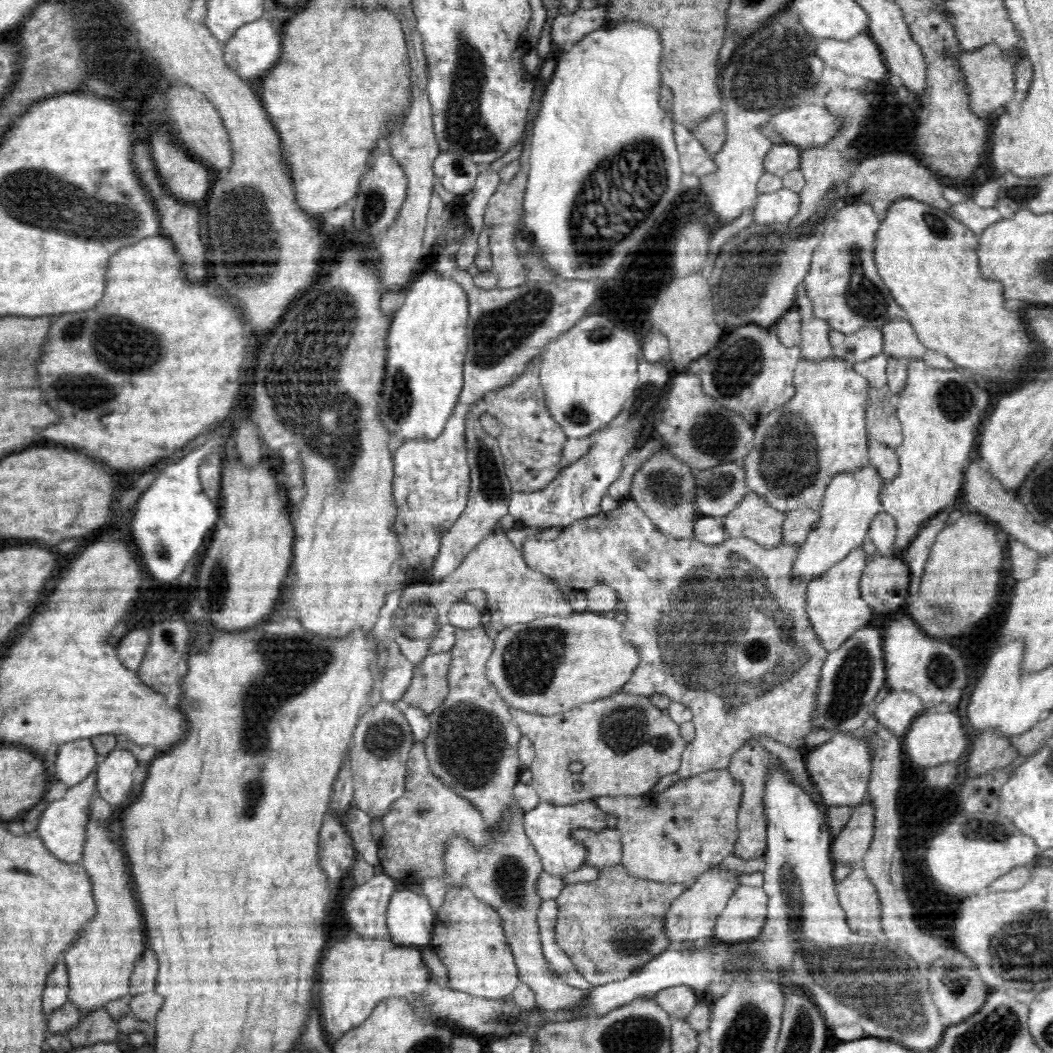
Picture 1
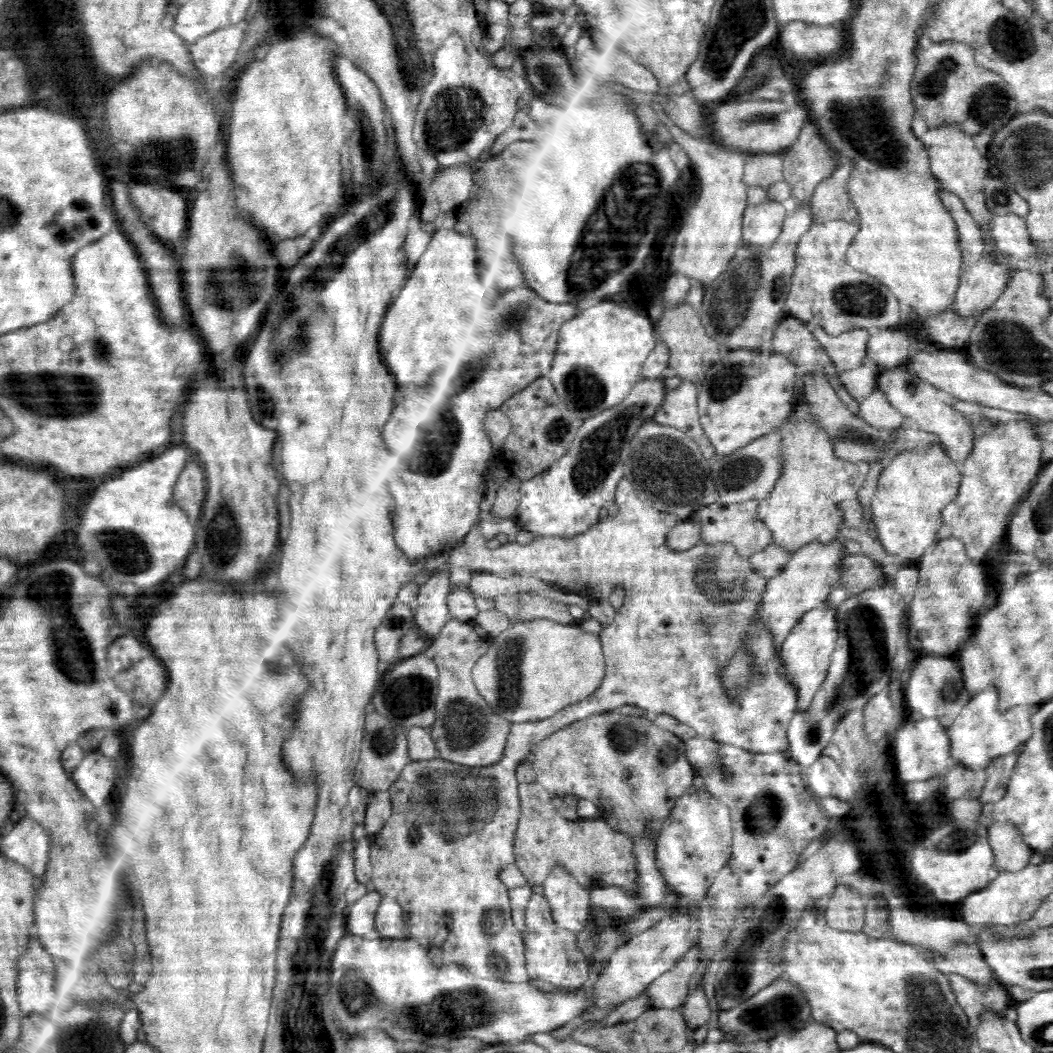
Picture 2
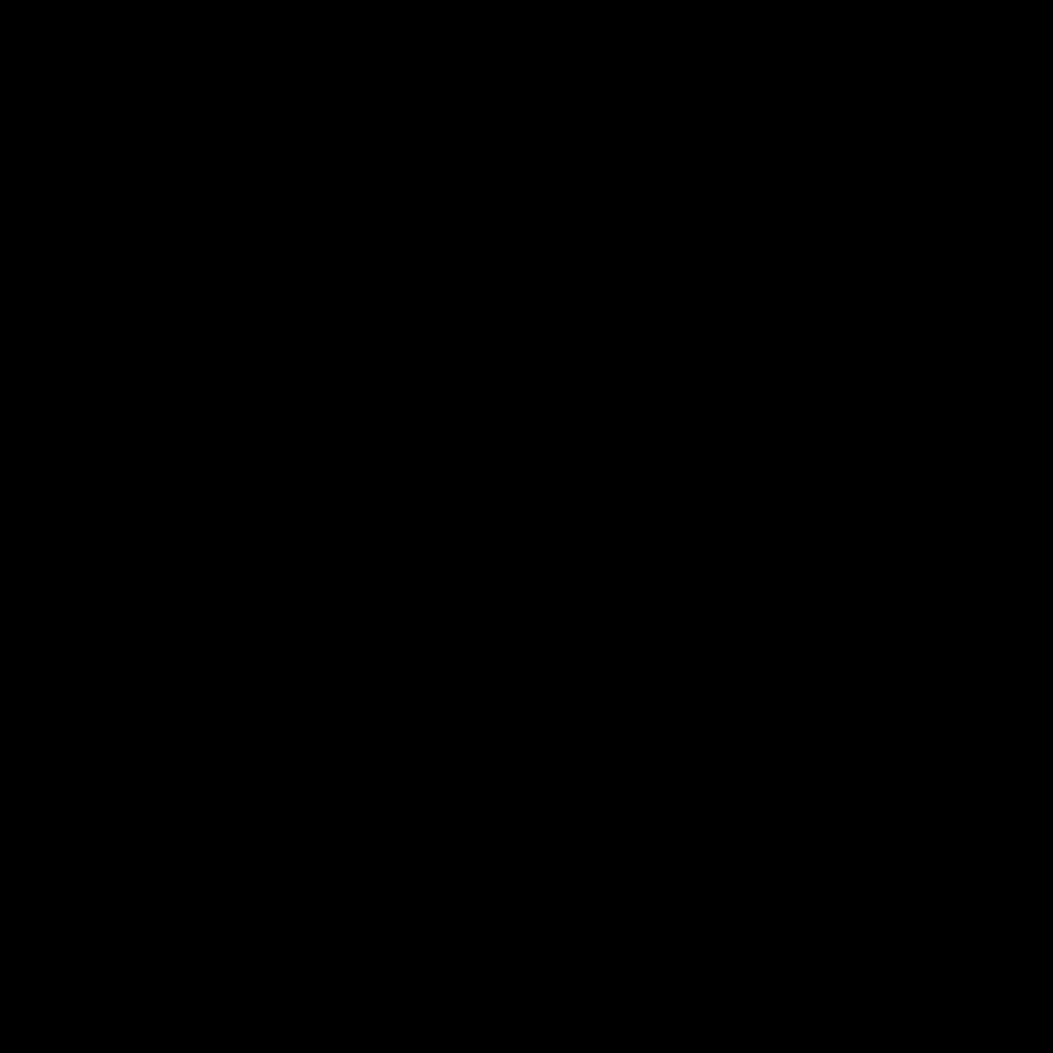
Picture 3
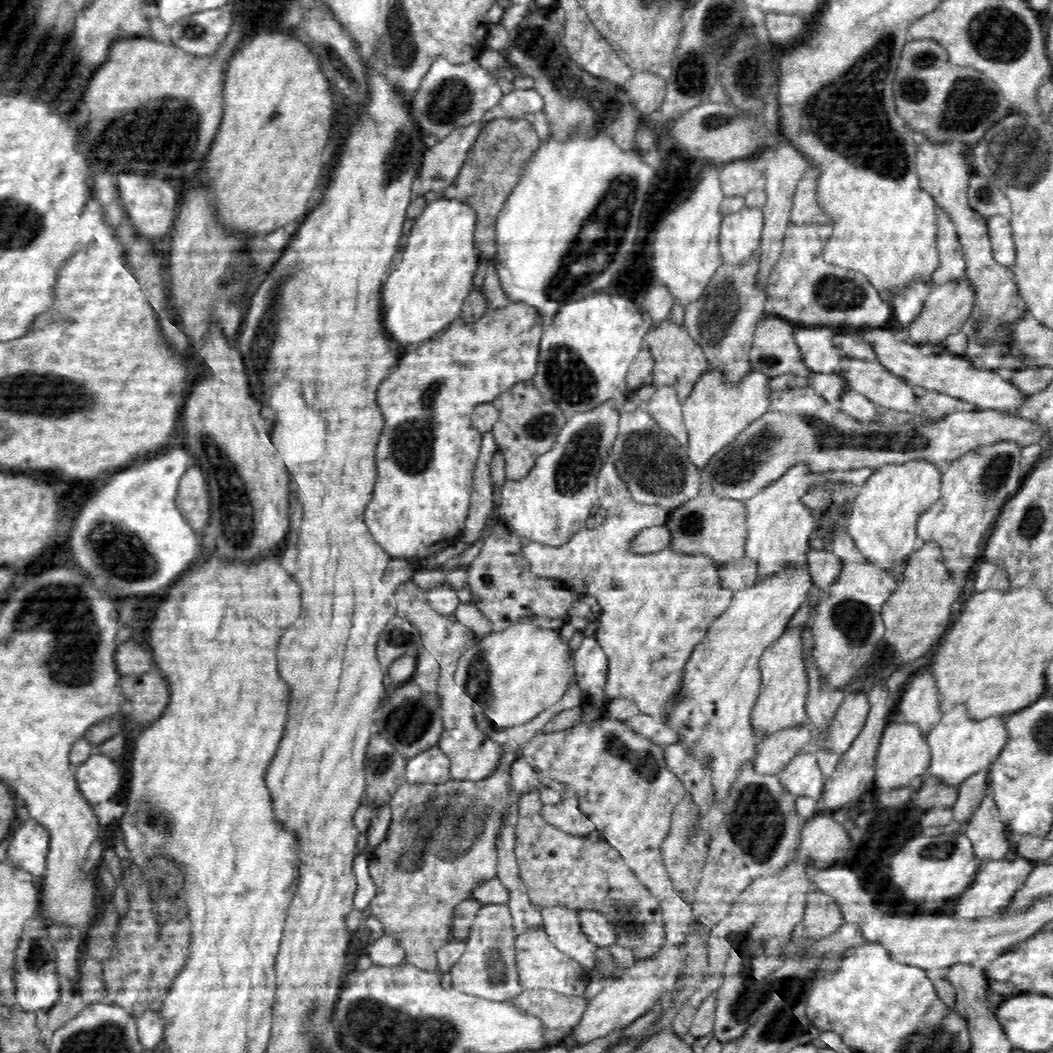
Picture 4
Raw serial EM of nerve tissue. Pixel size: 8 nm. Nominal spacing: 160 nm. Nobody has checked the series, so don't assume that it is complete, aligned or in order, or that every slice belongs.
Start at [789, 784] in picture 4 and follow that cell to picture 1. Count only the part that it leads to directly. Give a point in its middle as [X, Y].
[842, 767]

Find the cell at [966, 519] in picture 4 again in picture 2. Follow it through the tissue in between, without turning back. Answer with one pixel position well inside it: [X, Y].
[1005, 463]

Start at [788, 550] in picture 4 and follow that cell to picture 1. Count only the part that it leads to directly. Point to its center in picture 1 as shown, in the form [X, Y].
[799, 447]

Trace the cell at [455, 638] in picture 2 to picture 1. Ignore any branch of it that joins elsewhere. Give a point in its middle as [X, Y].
[472, 748]

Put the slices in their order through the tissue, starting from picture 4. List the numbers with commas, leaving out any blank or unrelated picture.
4, 2, 1

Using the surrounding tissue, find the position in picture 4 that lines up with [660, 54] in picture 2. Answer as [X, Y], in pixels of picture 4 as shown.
[647, 51]

